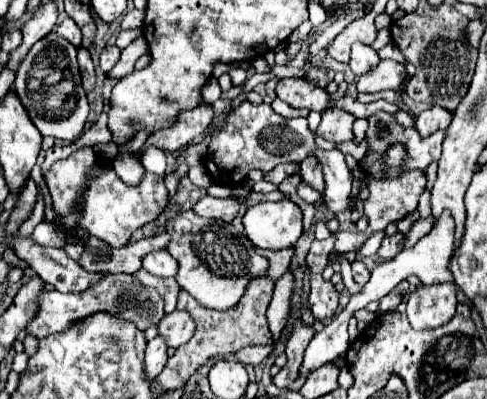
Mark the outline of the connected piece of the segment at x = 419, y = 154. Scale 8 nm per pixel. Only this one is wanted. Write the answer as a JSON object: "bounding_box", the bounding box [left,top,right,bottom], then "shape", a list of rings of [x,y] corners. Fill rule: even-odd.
{"bounding_box":[366,113,444,171],"shape":[[[374,113],[368,117],[368,121],[372,123],[370,129],[366,129],[366,143],[368,143],[368,151],[366,153],[380,153],[384,155],[392,145],[400,143],[406,147],[406,167],[412,169],[420,169],[424,171],[432,161],[440,159],[440,149],[442,149],[442,139],[444,139],[444,131],[436,131],[428,137],[420,137],[416,127],[408,127],[404,129],[402,125],[396,123],[394,115],[388,113]],[[378,121],[388,123],[388,135],[378,139],[376,137],[376,123]]]}

